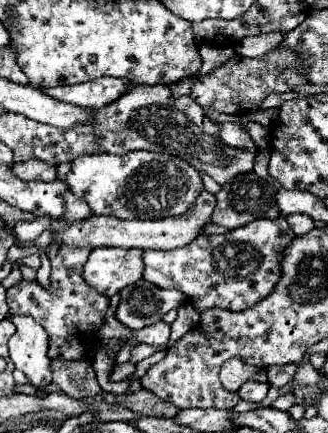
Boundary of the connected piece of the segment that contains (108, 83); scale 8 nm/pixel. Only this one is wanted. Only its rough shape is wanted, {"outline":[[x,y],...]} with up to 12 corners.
{"outline":[[97,78],[77,86],[39,90],[61,102],[101,108],[119,98],[129,84]]}

